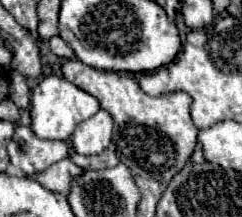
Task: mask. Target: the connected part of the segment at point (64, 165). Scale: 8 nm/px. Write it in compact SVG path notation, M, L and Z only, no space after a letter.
M63 158L39 174L25 174L25 176L31 180L37 180L43 188L47 188L51 192L67 194L69 192L69 180L79 176L81 172L83 170L79 166L75 166L69 158Z

